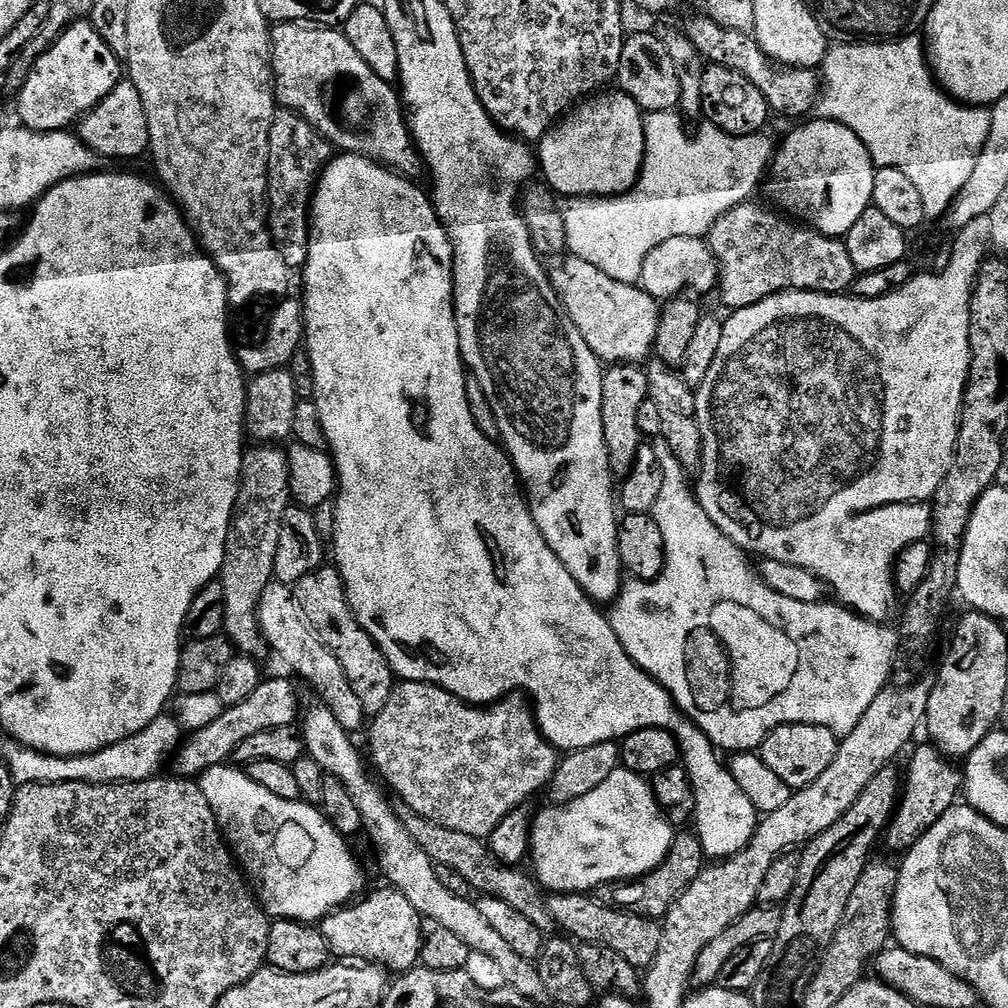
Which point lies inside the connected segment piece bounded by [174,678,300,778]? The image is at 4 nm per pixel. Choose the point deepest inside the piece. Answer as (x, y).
(273, 704)

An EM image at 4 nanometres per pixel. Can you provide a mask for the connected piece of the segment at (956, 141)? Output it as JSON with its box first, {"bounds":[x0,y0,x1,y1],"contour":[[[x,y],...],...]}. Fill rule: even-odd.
{"bounds":[818,42,992,218],"contour":[[[900,42],[833,43],[836,45],[823,53],[818,64],[818,112],[820,108],[819,115],[823,119],[847,128],[858,141],[859,147],[868,151],[876,168],[893,168],[910,178],[925,217],[940,218],[947,213],[958,190],[962,190],[966,184],[966,178],[970,178],[976,155],[988,137],[992,118],[989,109],[984,106],[947,108],[928,85],[929,77],[921,53],[919,56],[914,49],[896,43]]]}

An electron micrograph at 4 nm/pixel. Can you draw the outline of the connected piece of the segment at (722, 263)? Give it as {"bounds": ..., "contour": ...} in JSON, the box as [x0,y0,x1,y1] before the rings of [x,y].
{"bounds":[706,202,854,310],"contour":[[[745,202],[731,208],[725,216],[714,222],[706,237],[708,251],[712,253],[714,268],[718,273],[720,300],[728,310],[754,306],[779,292],[844,294],[851,289],[854,283],[854,269],[839,239],[821,236],[812,230],[806,232],[802,228],[795,228],[791,219],[782,220],[774,213],[752,203]]]}

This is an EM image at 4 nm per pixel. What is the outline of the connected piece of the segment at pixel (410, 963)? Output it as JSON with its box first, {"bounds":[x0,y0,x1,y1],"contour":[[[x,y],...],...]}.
{"bounds":[318,886,422,974],"contour":[[[384,886],[381,892],[372,892],[365,900],[359,900],[337,908],[319,921],[318,931],[325,949],[341,961],[367,962],[394,972],[392,974],[415,969],[420,960],[422,932],[420,936],[421,921],[414,906],[391,886]]]}

